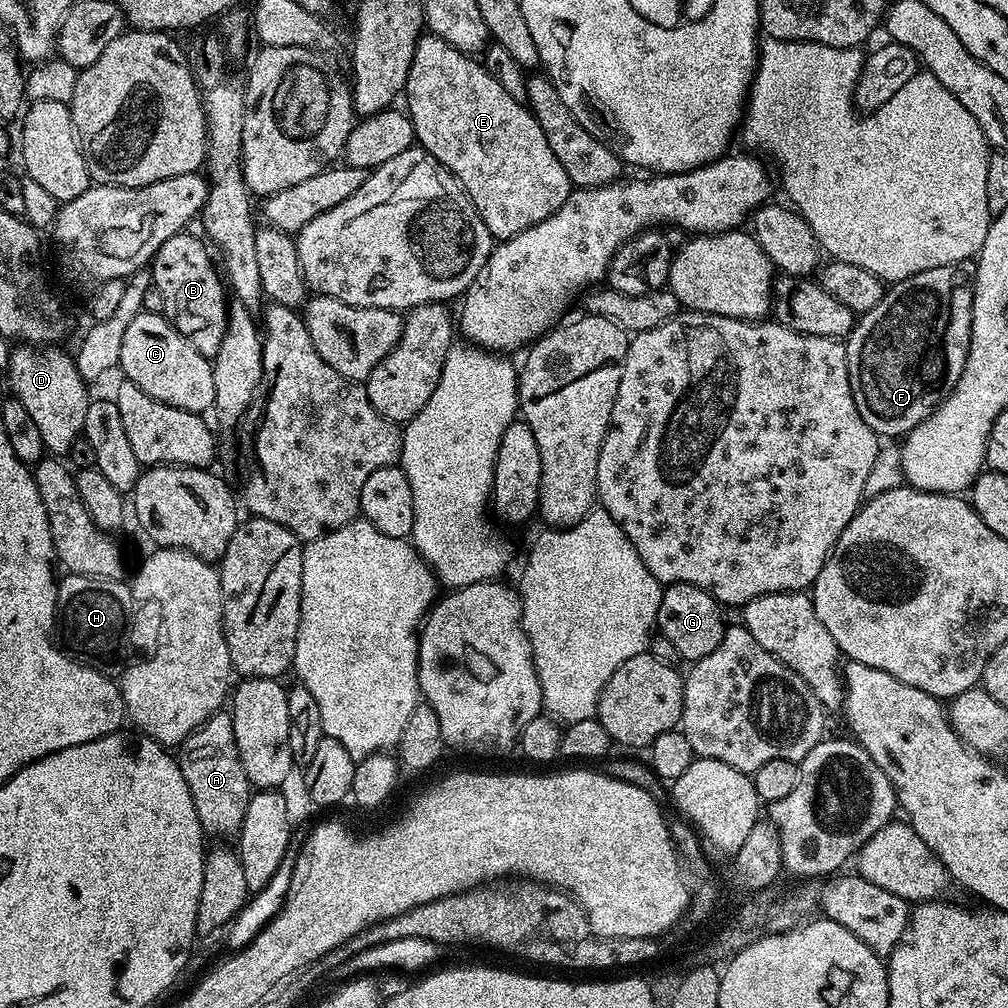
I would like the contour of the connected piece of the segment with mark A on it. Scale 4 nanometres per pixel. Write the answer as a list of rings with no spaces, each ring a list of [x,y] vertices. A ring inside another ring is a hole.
[[[221,710],[201,728],[195,728],[179,745],[178,763],[182,778],[186,778],[186,786],[190,786],[190,798],[194,798],[194,810],[198,810],[205,833],[209,837],[239,837],[240,827],[246,818],[246,806],[254,789],[240,761],[231,715]]]

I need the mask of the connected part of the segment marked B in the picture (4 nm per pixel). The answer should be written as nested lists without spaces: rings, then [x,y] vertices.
[[[180,231],[162,243],[150,261],[150,280],[155,288],[162,290],[163,315],[185,336],[190,346],[198,350],[198,354],[214,358],[226,334],[230,296],[221,273],[219,276],[212,265],[209,245],[203,239],[200,241],[198,237],[187,234],[187,231]]]

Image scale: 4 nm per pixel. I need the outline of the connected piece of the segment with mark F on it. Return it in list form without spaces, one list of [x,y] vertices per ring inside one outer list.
[[[951,264],[950,266],[938,266],[934,270],[922,270],[905,280],[897,280],[885,291],[882,302],[874,306],[874,310],[863,313],[853,323],[852,331],[846,337],[846,347],[848,349],[848,373],[850,374],[850,390],[854,402],[858,406],[858,414],[862,414],[862,422],[870,426],[877,436],[887,438],[887,436],[897,436],[903,438],[908,435],[914,426],[918,426],[931,412],[941,404],[944,398],[956,388],[956,383],[962,378],[962,372],[966,366],[968,351],[970,350],[970,338],[972,337],[972,289],[973,281],[964,273],[963,267]]]

